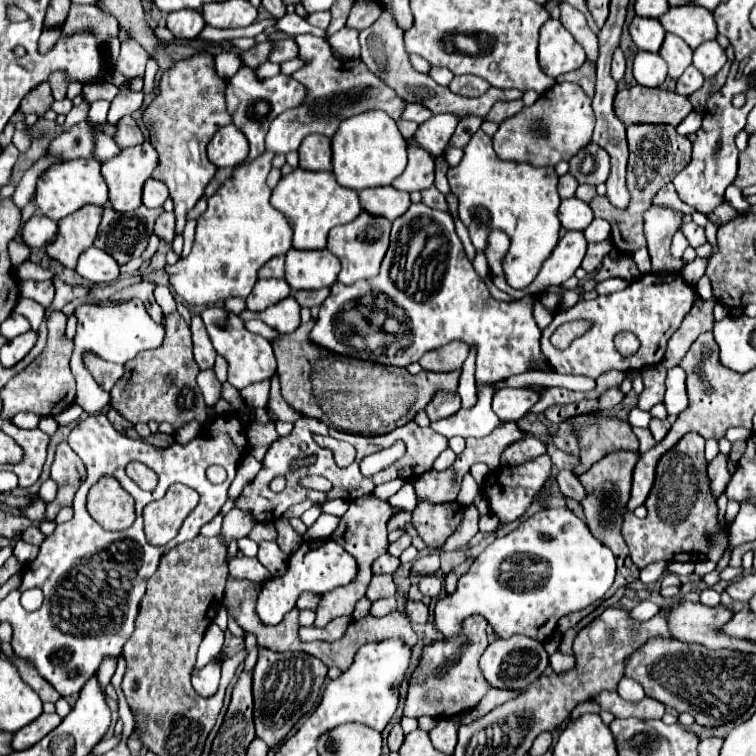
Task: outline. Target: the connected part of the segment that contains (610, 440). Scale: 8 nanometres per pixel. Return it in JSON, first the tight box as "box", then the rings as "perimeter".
{"box":[567,413,639,475],"perimeter":[[[585,413],[567,419],[579,441],[579,465],[573,473],[581,475],[593,463],[615,451],[635,451],[639,441],[627,421],[617,417],[603,417],[599,413]]]}

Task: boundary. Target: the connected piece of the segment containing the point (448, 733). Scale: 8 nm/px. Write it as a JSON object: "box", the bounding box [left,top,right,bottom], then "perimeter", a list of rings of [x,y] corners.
{"box":[429,719,457,755],"perimeter":[[[439,719],[435,729],[429,731],[429,737],[431,737],[431,743],[435,749],[439,749],[441,753],[445,755],[453,755],[455,751],[455,745],[457,745],[457,729],[455,727],[457,723],[451,721],[451,719]]]}

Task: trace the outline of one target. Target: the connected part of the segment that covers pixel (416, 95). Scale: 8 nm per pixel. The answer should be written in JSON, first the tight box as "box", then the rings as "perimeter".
{"box":[359,5,523,117],"perimeter":[[[383,5],[383,13],[379,15],[379,19],[361,31],[359,35],[361,41],[361,61],[367,65],[367,69],[371,69],[371,73],[375,73],[385,85],[389,85],[403,101],[407,103],[421,103],[425,105],[431,113],[443,113],[443,111],[455,111],[459,117],[473,113],[477,117],[485,117],[491,109],[493,103],[497,101],[511,101],[511,99],[521,99],[523,93],[517,89],[497,89],[491,87],[485,95],[477,97],[477,99],[467,99],[461,97],[457,93],[453,93],[449,87],[441,87],[437,85],[429,75],[417,73],[407,57],[407,51],[403,47],[403,29],[399,29],[393,13]]]}

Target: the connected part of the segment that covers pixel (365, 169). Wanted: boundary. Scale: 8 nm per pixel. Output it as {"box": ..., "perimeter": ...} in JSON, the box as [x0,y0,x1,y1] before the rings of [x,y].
{"box":[331,111,407,191],"perimeter":[[[365,111],[363,115],[343,119],[339,129],[331,137],[331,149],[337,183],[355,191],[391,185],[407,165],[407,143],[401,137],[395,121],[385,111]]]}

